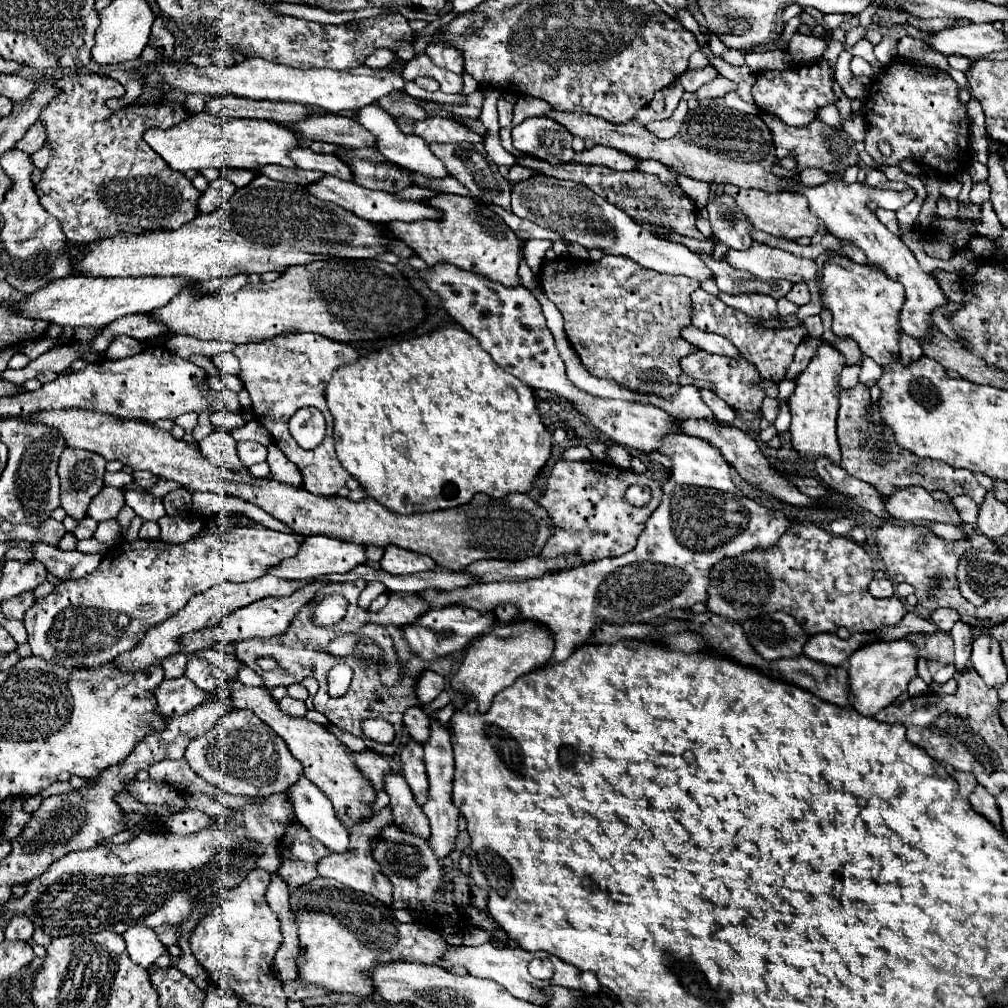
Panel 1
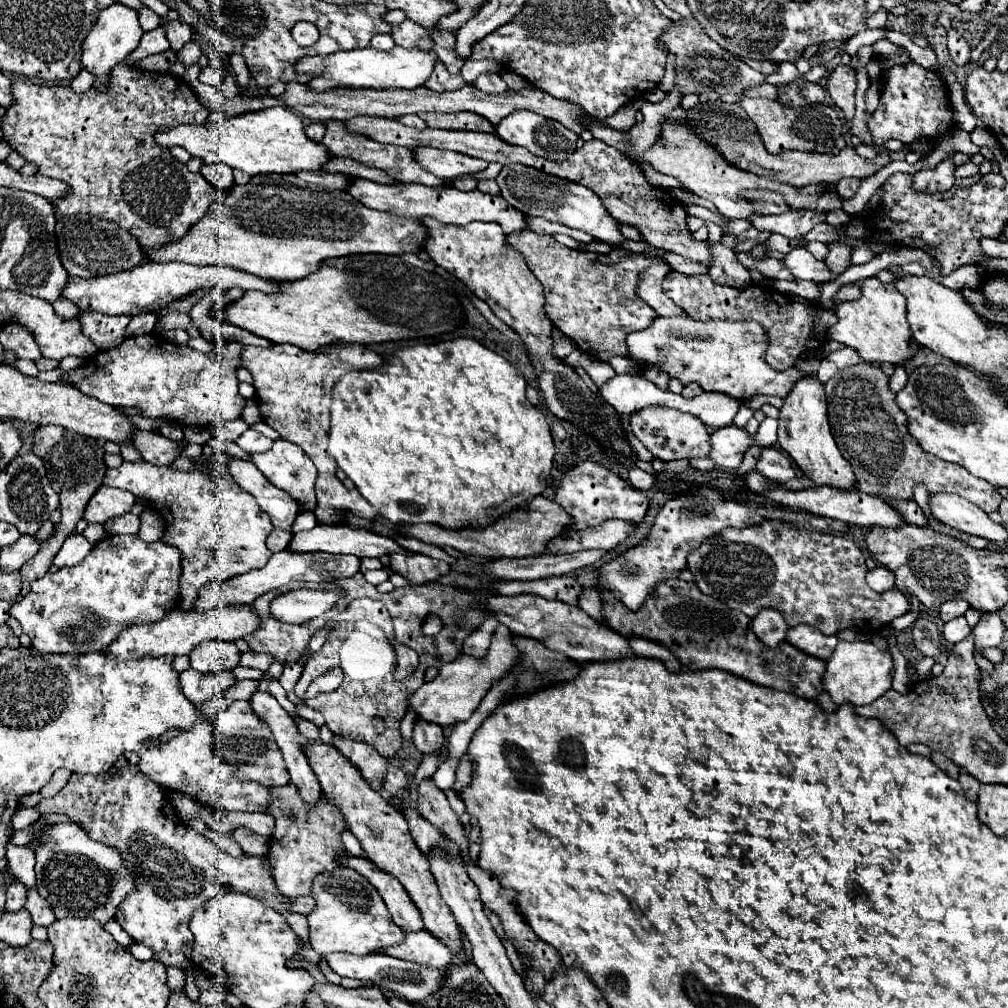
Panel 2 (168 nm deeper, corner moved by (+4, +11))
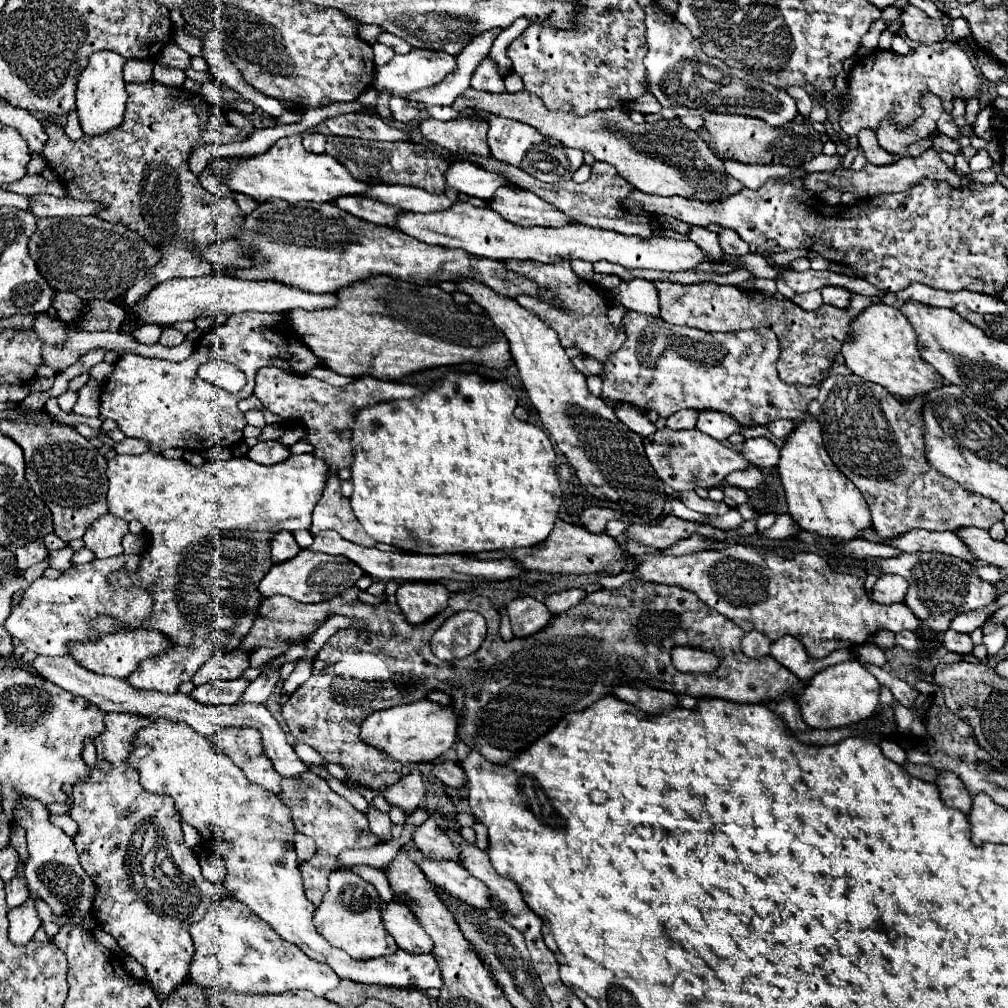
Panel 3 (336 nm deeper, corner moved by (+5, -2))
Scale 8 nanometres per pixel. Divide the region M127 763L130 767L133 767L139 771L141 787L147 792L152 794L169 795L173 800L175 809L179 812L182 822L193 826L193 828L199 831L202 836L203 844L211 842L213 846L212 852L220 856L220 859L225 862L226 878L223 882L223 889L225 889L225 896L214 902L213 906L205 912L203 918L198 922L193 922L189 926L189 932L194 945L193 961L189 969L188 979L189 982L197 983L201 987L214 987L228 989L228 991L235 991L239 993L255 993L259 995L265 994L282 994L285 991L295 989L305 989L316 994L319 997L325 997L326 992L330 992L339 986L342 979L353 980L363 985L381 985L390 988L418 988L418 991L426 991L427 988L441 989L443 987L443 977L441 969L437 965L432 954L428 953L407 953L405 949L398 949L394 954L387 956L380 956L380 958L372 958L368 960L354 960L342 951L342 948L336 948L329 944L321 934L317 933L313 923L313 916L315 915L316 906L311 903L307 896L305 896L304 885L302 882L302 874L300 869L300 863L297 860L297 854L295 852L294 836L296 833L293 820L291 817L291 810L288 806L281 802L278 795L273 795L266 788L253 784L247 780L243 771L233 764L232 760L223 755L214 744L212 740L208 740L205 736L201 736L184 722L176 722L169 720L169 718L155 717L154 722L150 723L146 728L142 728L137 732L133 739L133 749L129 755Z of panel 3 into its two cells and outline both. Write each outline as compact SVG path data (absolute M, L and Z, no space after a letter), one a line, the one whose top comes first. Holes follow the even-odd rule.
M155 717L154 722L137 732L133 739L133 749L127 763L139 771L141 787L152 794L169 795L182 822L193 826L202 836L203 844L211 842L212 852L225 862L226 878L223 889L229 896L234 896L242 904L247 904L259 918L265 920L282 940L295 944L311 960L329 965L341 979L353 980L363 985L381 985L390 988L427 988L441 989L443 977L432 954L407 953L398 949L394 954L380 956L368 960L354 960L342 951L329 944L321 934L317 933L313 923L316 906L305 896L300 863L295 852L294 836L296 833L291 810L281 802L278 795L273 795L266 788L247 780L243 771L223 755L212 740L201 736L184 722L176 722L169 718Z
M229 894L214 902L203 918L193 922L188 930L194 945L188 979L201 987L259 995L305 989L325 997L326 992L342 982L329 965L311 960L295 944L282 940L247 904Z

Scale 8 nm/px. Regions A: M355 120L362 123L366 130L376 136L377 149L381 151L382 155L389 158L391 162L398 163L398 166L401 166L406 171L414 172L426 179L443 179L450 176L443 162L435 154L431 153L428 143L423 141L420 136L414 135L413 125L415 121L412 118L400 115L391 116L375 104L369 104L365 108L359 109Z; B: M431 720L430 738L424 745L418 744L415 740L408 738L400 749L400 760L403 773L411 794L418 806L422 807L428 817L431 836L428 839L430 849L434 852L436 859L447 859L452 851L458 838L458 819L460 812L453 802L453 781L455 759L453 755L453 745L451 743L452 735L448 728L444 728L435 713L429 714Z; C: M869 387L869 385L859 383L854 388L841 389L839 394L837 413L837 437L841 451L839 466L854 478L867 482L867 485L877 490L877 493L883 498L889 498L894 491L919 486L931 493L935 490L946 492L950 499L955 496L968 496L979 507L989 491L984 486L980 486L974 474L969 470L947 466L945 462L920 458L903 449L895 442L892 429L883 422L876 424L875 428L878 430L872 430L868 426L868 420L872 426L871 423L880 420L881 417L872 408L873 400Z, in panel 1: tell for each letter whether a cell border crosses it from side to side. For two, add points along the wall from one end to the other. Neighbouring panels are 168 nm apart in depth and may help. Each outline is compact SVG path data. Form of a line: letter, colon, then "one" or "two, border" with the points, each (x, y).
A: two, border (392, 116), (393, 121), (403, 133), (413, 135)
B: two, border (423, 745), (423, 762), (428, 781), (428, 795), (422, 807)
C: one

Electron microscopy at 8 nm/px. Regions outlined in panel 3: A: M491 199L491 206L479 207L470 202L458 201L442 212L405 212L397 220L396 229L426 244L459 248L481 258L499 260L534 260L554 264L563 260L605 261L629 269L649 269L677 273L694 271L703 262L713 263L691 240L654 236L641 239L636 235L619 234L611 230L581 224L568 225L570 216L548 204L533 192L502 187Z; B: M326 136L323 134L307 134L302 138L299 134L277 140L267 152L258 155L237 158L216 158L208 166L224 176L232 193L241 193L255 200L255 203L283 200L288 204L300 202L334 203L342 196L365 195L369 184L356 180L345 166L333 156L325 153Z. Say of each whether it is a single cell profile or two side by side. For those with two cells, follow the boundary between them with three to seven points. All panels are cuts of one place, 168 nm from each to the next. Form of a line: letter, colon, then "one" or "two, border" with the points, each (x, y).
A: two, border (487, 207), (492, 208), (508, 221), (524, 227), (567, 225)
B: two, border (302, 138), (301, 143), (306, 149), (314, 153), (324, 153)

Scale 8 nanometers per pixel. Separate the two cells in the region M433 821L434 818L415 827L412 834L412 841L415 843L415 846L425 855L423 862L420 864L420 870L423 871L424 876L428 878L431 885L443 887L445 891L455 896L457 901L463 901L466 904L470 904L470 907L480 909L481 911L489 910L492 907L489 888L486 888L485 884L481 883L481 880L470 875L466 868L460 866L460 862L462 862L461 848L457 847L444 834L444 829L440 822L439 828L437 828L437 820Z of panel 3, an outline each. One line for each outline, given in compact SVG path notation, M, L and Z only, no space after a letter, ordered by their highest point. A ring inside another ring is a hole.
M434 818L415 827L414 833L412 834L412 841L415 843L415 846L425 855L425 857L434 858L434 860L438 861L462 862L461 848L457 847L457 845L455 845L454 842L451 842L451 839L444 834L444 829L443 826L440 825L440 822L439 828L437 828L437 820L435 820L435 822L433 821Z
M429 857L422 861L420 870L431 885L443 887L445 891L455 896L457 901L470 904L474 909L484 911L492 907L489 888L486 888L481 880L470 875L460 863L438 861Z

